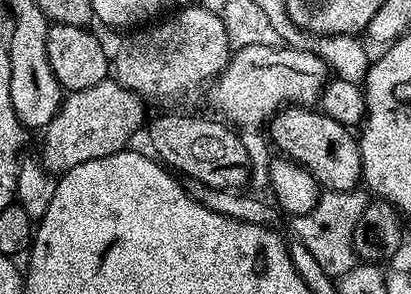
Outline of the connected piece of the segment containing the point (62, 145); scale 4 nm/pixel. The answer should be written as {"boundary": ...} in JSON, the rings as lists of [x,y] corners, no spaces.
{"boundary":[[[115,79],[86,87],[86,91],[68,93],[61,100],[48,130],[44,133],[44,150],[38,154],[45,169],[53,175],[63,175],[90,159],[102,159],[106,155],[120,153],[129,144],[128,141],[145,124],[145,98],[133,89],[127,89]]]}

